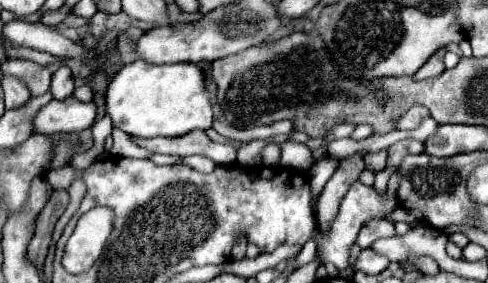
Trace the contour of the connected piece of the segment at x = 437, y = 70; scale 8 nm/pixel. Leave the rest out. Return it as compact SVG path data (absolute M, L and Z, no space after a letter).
M439 48L415 74L417 80L425 80L425 78L433 78L437 74L441 74L445 70L443 66L443 56L445 56L445 48Z

